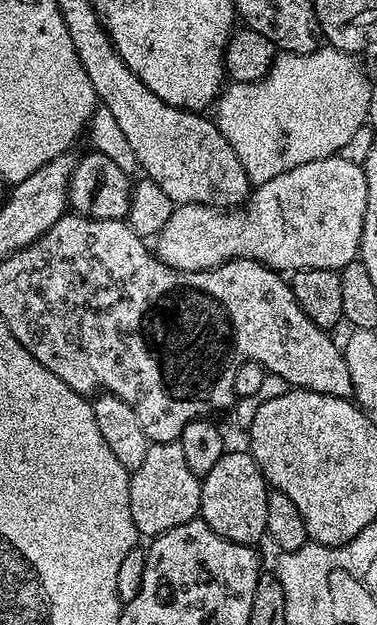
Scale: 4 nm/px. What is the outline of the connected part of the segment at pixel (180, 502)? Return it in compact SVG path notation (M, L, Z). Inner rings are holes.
M149 442L142 465L131 472L128 480L130 517L134 517L137 532L141 536L155 537L197 518L200 514L200 481L201 476L186 465L186 453L182 453L180 442Z

